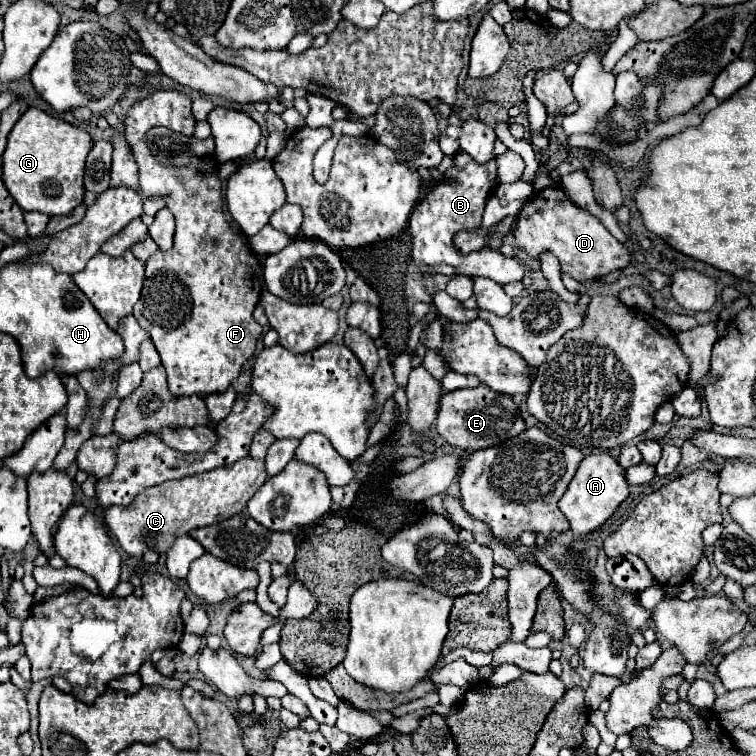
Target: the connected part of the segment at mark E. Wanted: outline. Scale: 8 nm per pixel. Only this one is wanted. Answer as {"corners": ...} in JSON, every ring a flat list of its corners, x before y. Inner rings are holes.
{"corners":[[478,385,474,389,456,389,440,397,436,429,446,443,466,451,478,451,494,447,510,437,516,437,526,427,512,397,498,395,496,391,490,391,486,385]]}

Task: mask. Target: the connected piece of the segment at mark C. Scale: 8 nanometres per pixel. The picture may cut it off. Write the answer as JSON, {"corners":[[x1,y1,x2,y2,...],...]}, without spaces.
{"corners":[[244,457,238,463,230,465,230,467,218,467,200,475,192,475,192,477,182,477,178,481,164,481,162,485,154,485,154,487,146,487,144,491,140,491,140,495,134,497,134,501,126,507,118,507,112,505,104,511,104,523,108,527,108,531,112,533,112,537,118,541,118,545,130,555,130,557,140,557,146,551,156,551,158,555,168,553,172,543,180,537,180,535,188,535,192,529,196,527,206,527,206,525,214,525,220,523,224,519,230,519,232,515,240,513,246,503,252,499,252,495,266,483,268,475,264,471,264,461,252,459,252,457]]}

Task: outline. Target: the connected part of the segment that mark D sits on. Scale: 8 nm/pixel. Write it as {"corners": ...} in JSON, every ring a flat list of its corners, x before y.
{"corners":[[562,185,536,191,526,201,526,205,516,217,512,237,516,245,534,259,540,259,544,251,552,253,560,261,562,273,574,277,580,283,604,277,614,269,624,269,630,263,630,251,606,231,598,217,574,205]]}

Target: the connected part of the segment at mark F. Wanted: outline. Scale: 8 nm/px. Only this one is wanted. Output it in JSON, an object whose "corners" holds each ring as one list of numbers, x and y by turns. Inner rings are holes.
{"corners":[[156,91,128,111,124,125,126,141,140,167,142,191,162,195,166,207,176,215,174,247,170,253,158,251,146,261,146,281,140,301,134,305,134,317,150,333,174,397,224,393,252,357,262,333,262,325,252,317,264,289,260,259,248,247,248,239,240,231,234,233,224,217,222,187,216,179,218,167,212,157,194,159,190,167,168,169,150,155,146,131,154,125,192,135,196,121,186,95,178,91]]}

